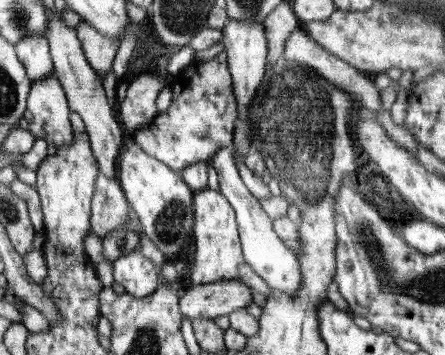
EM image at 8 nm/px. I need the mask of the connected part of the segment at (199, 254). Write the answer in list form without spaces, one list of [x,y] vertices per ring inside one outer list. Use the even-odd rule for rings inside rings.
[[[209,187],[195,191],[194,197],[195,225],[195,257],[191,267],[193,285],[205,285],[217,281],[239,280],[263,295],[269,293],[270,287],[262,277],[253,273],[253,268],[246,261],[242,251],[241,234],[238,232],[237,214],[234,207],[221,191]]]

